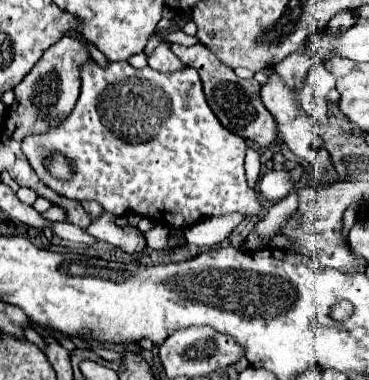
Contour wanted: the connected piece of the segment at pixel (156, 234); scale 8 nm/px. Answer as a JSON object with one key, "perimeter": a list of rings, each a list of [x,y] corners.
{"perimeter":[[[155,225],[153,229],[149,229],[149,249],[161,251],[161,247],[165,247],[165,243],[167,243],[167,227]]]}

